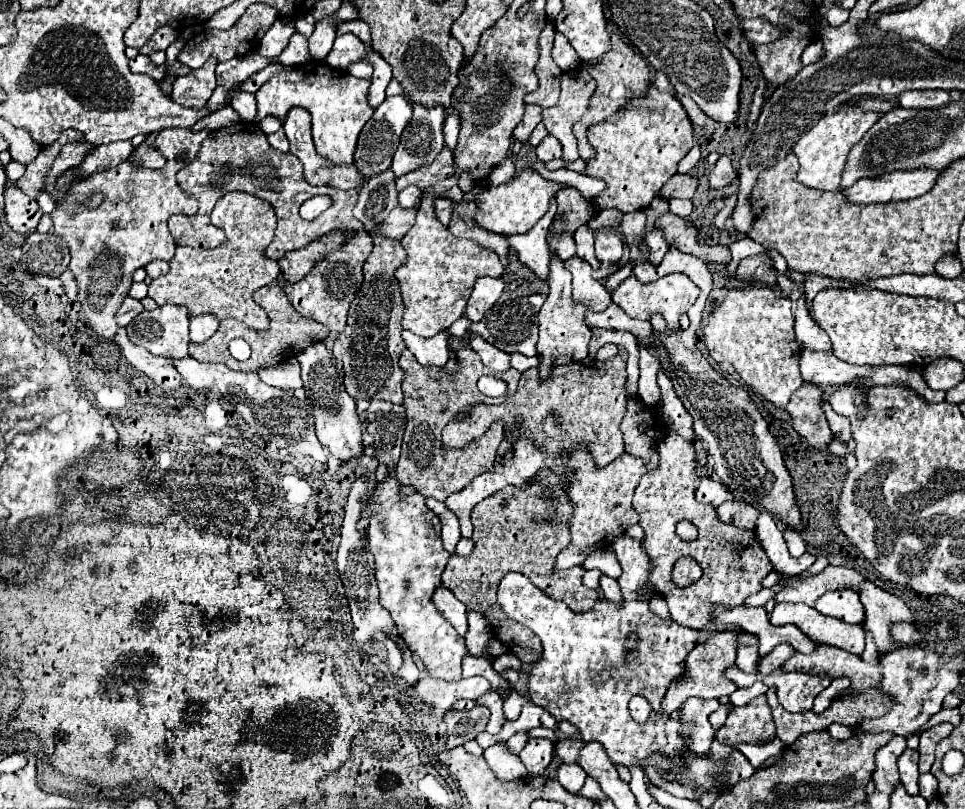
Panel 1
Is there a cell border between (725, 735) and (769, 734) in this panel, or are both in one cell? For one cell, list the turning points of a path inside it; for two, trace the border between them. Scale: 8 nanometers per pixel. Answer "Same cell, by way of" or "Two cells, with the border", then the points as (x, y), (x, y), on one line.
Same cell, by way of (762, 737)

